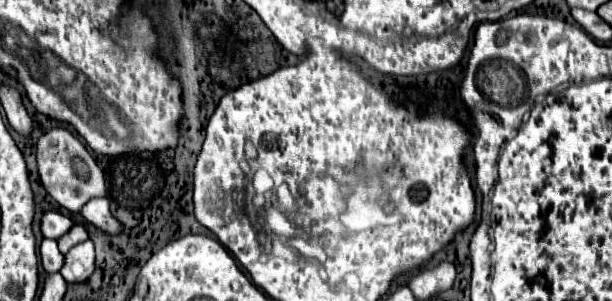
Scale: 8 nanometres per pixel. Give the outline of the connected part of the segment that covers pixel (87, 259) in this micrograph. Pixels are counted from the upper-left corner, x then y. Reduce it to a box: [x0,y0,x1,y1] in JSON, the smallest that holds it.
[59,240,95,282]

